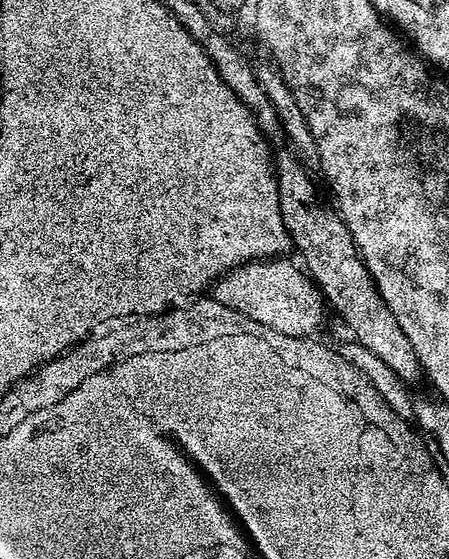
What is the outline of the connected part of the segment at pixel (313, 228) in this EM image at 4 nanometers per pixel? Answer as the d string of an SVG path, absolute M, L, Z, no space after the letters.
M295 152L275 158L276 182L280 192L280 210L295 248L308 260L307 272L324 294L325 302L340 312L340 317L352 328L352 333L400 381L416 381L422 377L422 366L410 339L402 331L395 312L378 291L364 258L360 256L352 233L339 212L327 209L320 202L320 193L304 170Z

